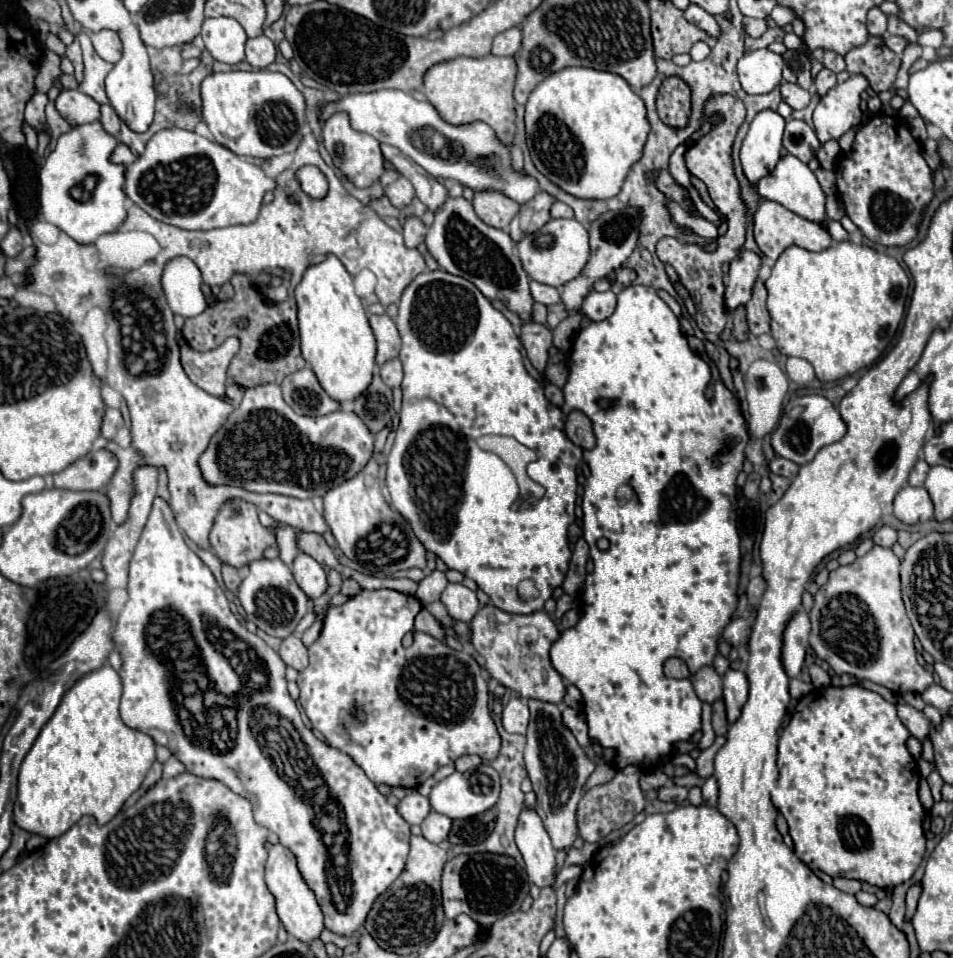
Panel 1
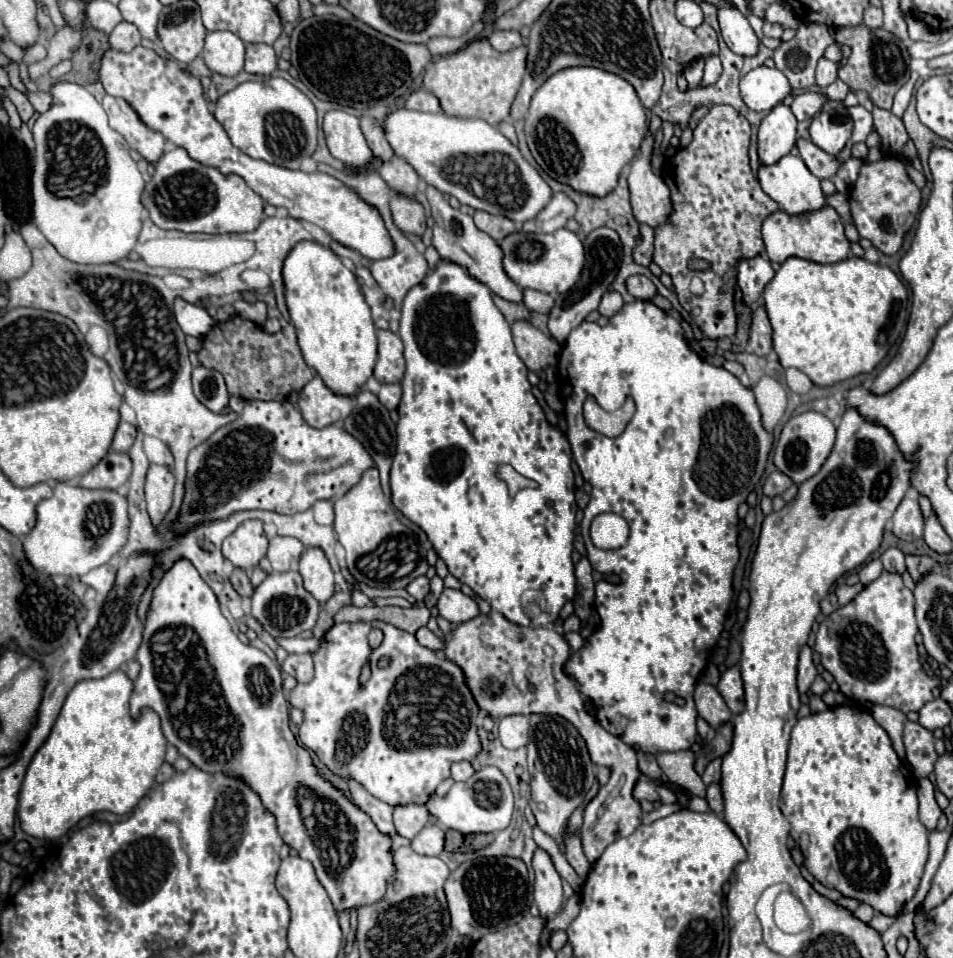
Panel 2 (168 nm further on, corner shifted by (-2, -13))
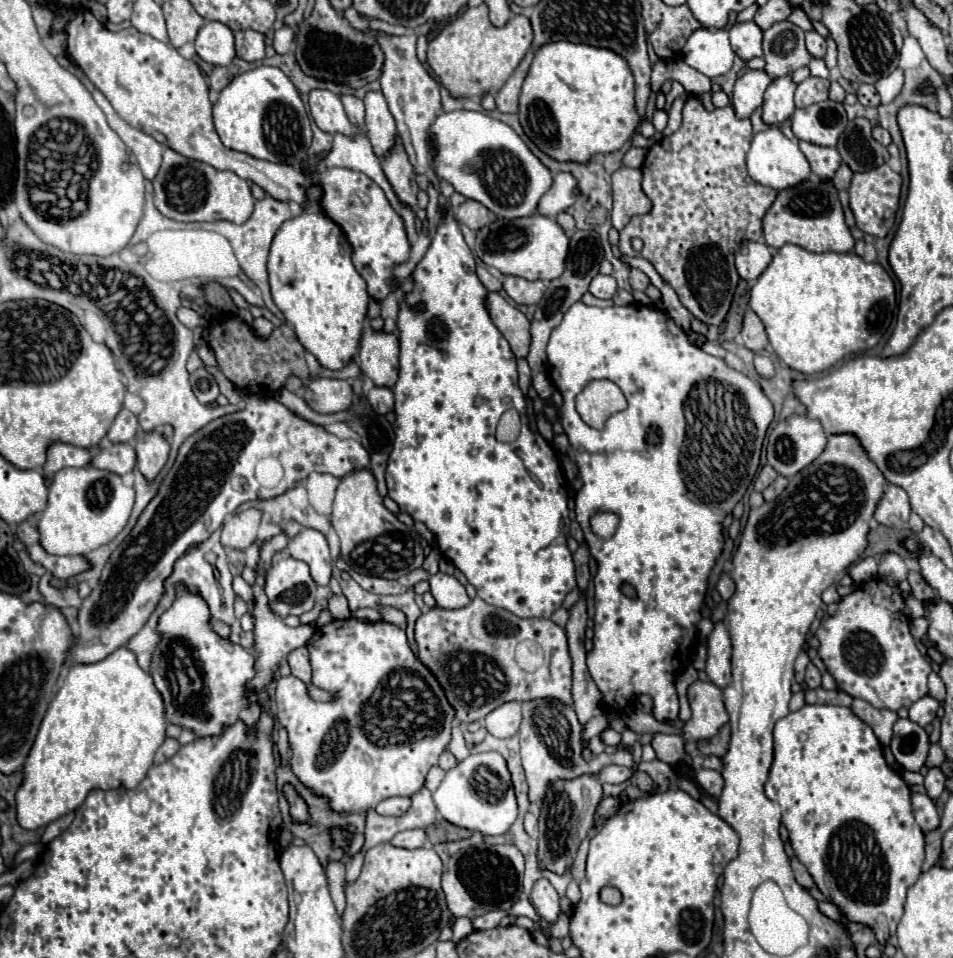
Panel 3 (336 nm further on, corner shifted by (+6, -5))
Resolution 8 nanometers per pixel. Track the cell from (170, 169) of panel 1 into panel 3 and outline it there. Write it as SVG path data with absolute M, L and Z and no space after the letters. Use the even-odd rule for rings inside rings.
M171 148L165 150L163 164L151 184L155 208L163 216L177 222L229 220L233 224L243 224L251 216L255 204L255 198L251 196L251 184L247 180L239 178L235 172L213 170L205 162L189 160Z

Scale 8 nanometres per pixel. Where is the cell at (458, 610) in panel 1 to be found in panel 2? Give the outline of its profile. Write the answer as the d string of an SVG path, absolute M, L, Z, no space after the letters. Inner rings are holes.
M443 588L441 596L437 598L437 610L451 624L467 622L479 614L475 600L463 594L461 590L453 590L453 588Z

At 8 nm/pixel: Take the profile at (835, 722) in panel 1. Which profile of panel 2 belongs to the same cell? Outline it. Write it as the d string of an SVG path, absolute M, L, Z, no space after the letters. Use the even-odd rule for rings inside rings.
M833 706L827 708L825 712L809 714L805 718L799 718L797 724L791 730L791 742L789 742L789 756L787 756L787 770L785 770L781 789L781 812L789 816L791 822L791 838L801 844L801 836L807 836L807 846L803 846L803 856L805 856L805 866L813 874L815 880L819 880L827 888L835 888L847 898L855 898L859 902L865 902L873 906L875 912L881 912L883 916L899 916L903 912L903 906L915 896L919 888L919 880L923 876L923 868L929 856L929 846L927 846L927 828L921 824L919 814L917 814L917 780L915 776L901 764L897 758L891 740L887 732L873 720L871 712L861 706Z

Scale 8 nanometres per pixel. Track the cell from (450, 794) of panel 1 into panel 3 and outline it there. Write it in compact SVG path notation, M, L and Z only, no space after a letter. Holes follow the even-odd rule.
M497 752L471 754L455 768L451 768L439 788L433 792L435 806L439 814L455 826L467 828L471 832L481 832L487 836L497 836L509 830L517 818L517 802L513 794L511 776L507 764Z

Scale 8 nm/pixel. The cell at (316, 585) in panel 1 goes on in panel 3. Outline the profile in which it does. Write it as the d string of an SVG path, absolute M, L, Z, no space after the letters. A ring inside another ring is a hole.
M305 528L289 540L289 552L295 560L303 560L309 566L311 578L317 586L327 586L331 580L333 558L327 540L321 532Z

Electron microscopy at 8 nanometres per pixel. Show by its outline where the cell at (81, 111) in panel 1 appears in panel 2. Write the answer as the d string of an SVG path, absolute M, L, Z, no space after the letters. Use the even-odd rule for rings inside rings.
M37 90L37 92L27 92L25 96L29 98L29 102L33 104L33 108L35 108L37 112L45 112L45 110L51 106L51 96L47 96L47 92Z

